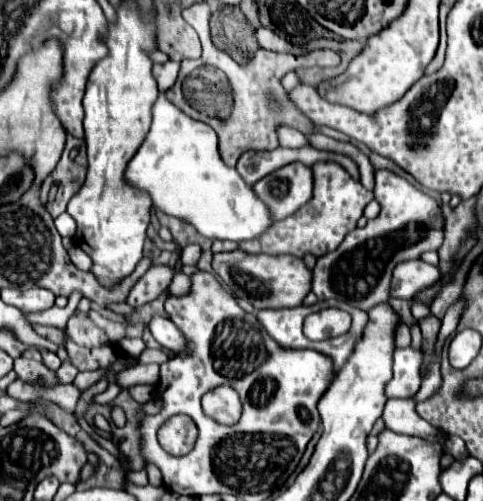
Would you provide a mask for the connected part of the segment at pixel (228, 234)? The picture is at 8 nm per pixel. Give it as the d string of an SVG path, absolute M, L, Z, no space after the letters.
M159 93L153 105L151 129L129 161L125 179L131 187L147 191L157 211L193 225L207 239L249 241L261 237L273 225L269 207L243 181L237 169L221 159L217 133L185 115L165 93Z

